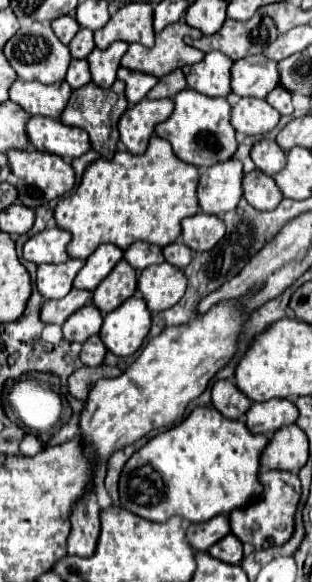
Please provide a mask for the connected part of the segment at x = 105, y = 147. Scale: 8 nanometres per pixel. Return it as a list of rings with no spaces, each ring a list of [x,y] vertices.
[[[115,80],[115,84],[107,90],[89,82],[89,84],[73,90],[73,94],[69,98],[69,104],[61,114],[61,122],[67,124],[67,126],[83,128],[89,134],[91,148],[95,152],[99,152],[103,158],[111,158],[115,154],[115,144],[119,140],[117,122],[119,122],[121,114],[127,110],[127,106],[129,106],[129,102],[125,98],[125,84],[121,80]]]

